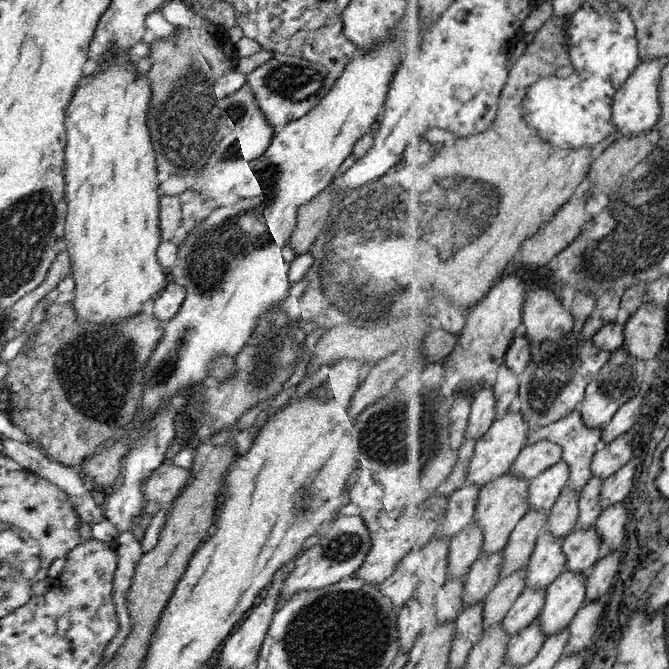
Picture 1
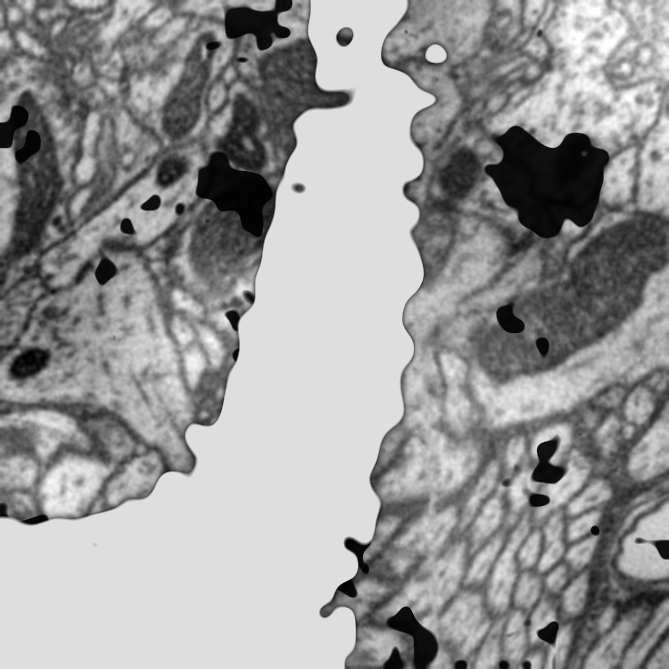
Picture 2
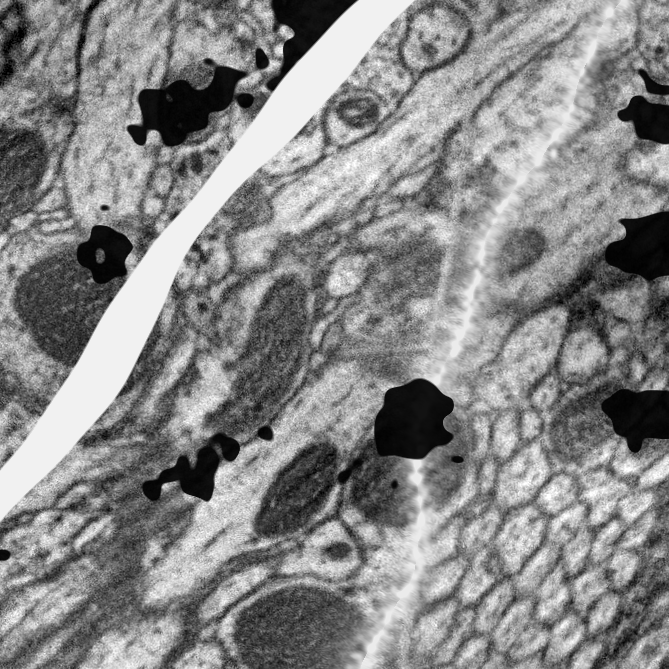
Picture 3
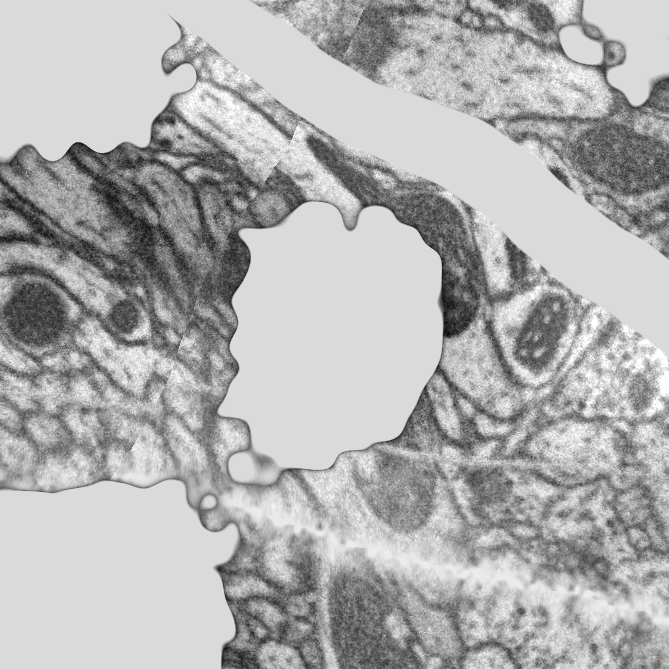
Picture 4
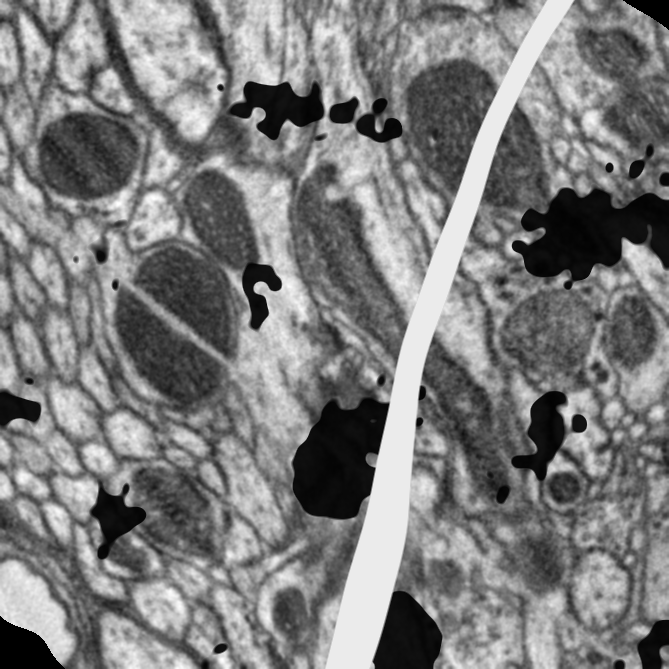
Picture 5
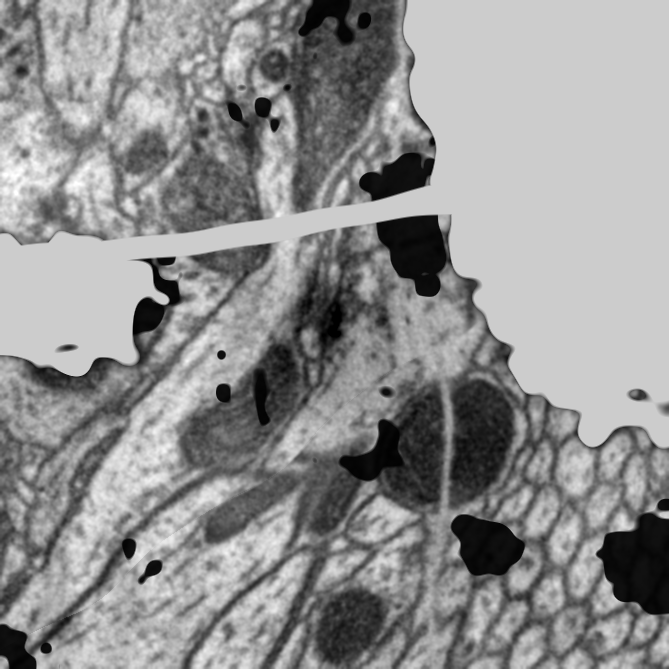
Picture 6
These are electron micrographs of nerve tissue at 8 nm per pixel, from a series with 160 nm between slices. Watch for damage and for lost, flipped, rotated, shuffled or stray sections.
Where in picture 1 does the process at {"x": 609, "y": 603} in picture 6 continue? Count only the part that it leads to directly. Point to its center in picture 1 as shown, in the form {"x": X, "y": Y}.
{"x": 530, "y": 604}

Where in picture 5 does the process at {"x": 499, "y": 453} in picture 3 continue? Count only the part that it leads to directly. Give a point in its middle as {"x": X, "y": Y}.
{"x": 194, "y": 443}

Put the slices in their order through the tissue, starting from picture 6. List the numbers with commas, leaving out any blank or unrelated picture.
6, 5, 3, 1, 4, 2

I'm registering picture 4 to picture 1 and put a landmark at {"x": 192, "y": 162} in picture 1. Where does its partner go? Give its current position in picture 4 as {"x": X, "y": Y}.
{"x": 562, "y": 157}

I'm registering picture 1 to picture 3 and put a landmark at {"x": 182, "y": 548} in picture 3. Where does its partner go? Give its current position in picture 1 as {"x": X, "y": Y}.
{"x": 213, "y": 568}

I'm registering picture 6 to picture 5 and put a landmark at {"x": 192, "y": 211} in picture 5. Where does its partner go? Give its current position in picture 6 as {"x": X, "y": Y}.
{"x": 342, "y": 511}

